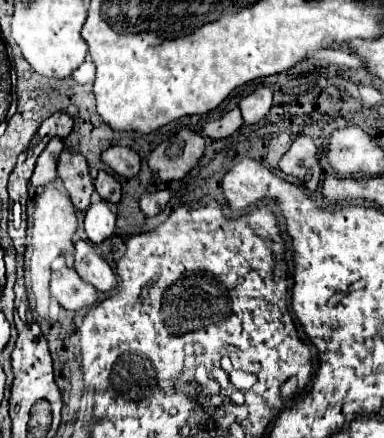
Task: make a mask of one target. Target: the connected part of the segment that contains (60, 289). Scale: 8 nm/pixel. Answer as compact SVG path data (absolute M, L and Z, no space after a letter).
M64 258L52 262L50 292L60 302L62 308L72 312L88 308L98 300L96 288L82 282L82 278L72 268L64 266Z

